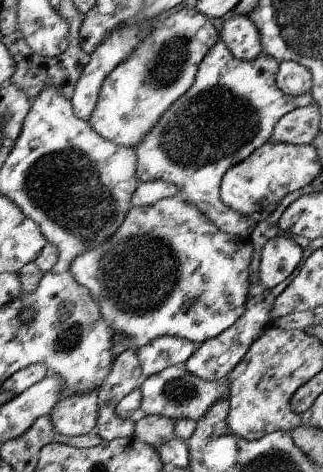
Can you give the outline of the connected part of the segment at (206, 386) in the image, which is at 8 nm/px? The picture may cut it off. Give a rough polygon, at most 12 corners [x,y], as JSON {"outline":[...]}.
{"outline":[[184,366],[143,378],[139,414],[204,419],[232,381]]}

